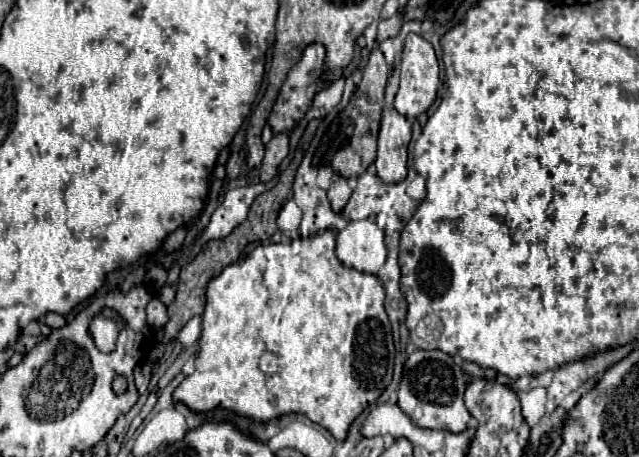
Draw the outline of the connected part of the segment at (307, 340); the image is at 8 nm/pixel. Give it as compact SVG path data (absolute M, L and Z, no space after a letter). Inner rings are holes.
M327 229L315 237L294 239L289 243L281 243L279 247L277 247L277 243L259 245L249 255L239 259L237 263L231 263L229 267L225 267L219 277L209 281L207 303L205 303L205 313L203 313L203 333L201 333L201 343L199 343L201 351L195 359L195 373L187 375L183 379L183 383L175 389L175 393L173 393L175 401L183 401L189 409L199 411L199 413L219 407L219 409L231 409L231 411L251 417L255 421L269 421L269 419L275 419L285 413L303 413L313 423L325 427L337 441L343 441L347 437L347 431L349 431L351 423L355 421L355 417L365 407L375 403L377 397L383 393L383 389L391 383L395 347L393 347L391 323L389 323L389 317L383 307L385 289L381 287L381 283L375 275L349 269L337 259L335 237L337 237L337 233Z

